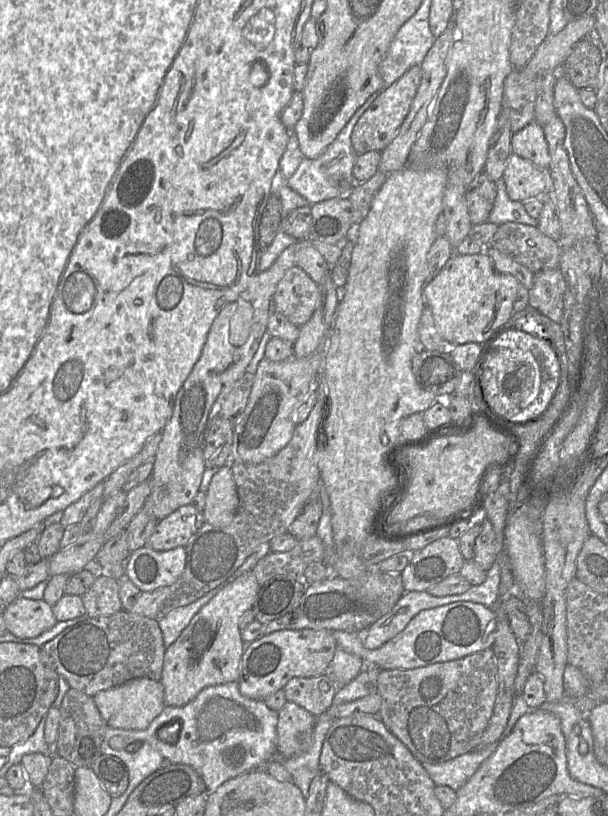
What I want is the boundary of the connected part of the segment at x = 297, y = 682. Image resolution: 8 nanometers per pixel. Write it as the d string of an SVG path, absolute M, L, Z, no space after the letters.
M320 675L292 678L283 689L287 701L299 705L317 717L330 708L338 687L329 676Z

